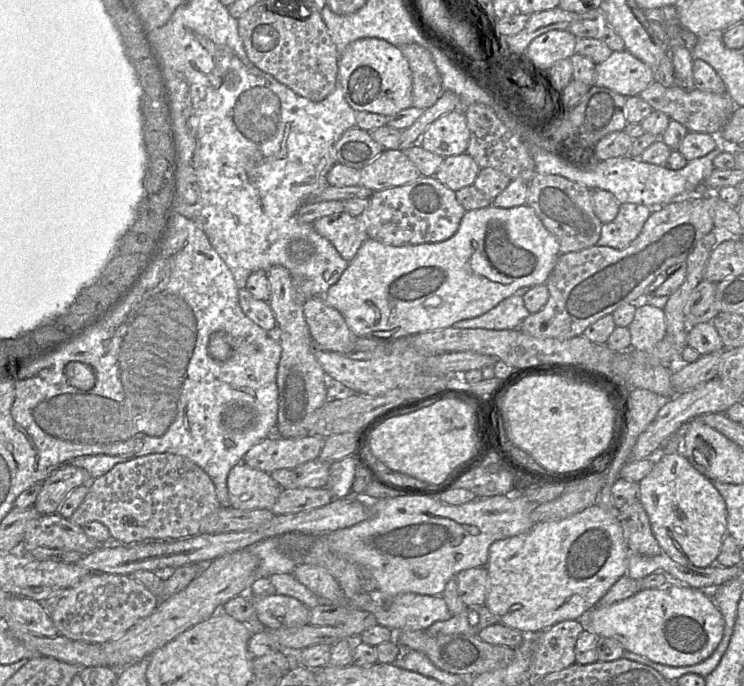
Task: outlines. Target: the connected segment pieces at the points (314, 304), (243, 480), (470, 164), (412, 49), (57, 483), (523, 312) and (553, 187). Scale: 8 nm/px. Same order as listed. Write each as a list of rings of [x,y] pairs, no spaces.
[[[314,296],[303,304],[303,312],[314,345],[320,349],[349,354],[355,349],[356,337],[339,311]]]
[[[245,463],[236,464],[227,477],[230,507],[239,510],[268,509],[277,501],[282,488],[270,474],[250,468]]]
[[[467,153],[444,158],[434,177],[456,192],[473,185],[481,168]]]
[[[411,43],[400,48],[412,73],[412,106],[425,110],[443,94],[441,75],[425,47]]]
[[[68,465],[52,472],[43,482],[34,508],[41,515],[57,514],[70,492],[90,481],[86,470]]]
[[[514,294],[485,314],[471,319],[461,320],[452,325],[456,329],[488,329],[488,330],[513,330],[530,315],[524,305],[523,297]]]
[[[535,174],[529,180],[526,205],[531,207],[544,227],[559,241],[560,254],[577,252],[596,246],[602,222],[596,216],[592,191],[560,175]]]

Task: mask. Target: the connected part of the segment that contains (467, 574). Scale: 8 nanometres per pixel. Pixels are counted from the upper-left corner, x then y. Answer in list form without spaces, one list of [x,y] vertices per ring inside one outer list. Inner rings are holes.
[[[486,567],[463,570],[455,578],[458,594],[466,607],[485,604],[488,595],[488,573]]]

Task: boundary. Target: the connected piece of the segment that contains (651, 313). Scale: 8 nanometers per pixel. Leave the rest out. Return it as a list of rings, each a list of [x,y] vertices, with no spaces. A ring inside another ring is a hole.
[[[638,302],[634,319],[628,329],[632,349],[638,351],[652,349],[666,335],[663,309]]]

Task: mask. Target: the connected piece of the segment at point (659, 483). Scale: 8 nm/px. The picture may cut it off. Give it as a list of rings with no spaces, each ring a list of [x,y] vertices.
[[[680,451],[656,454],[652,471],[638,484],[638,499],[648,515],[653,535],[662,552],[680,564],[691,564],[698,568],[716,565],[727,535],[727,508],[714,483],[698,472]]]

